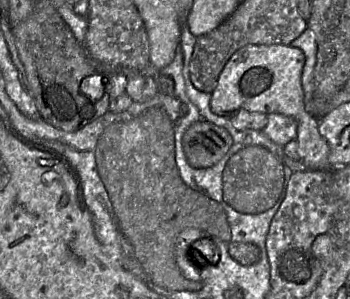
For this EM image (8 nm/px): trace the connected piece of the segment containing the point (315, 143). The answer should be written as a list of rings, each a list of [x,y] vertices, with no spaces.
[[[247,45],[238,49],[225,64],[218,83],[211,93],[211,111],[231,118],[240,112],[278,113],[297,122],[297,137],[302,162],[308,170],[331,168],[328,163],[329,146],[319,132],[319,120],[309,114],[304,105],[301,75],[305,62],[303,52],[291,45]]]

